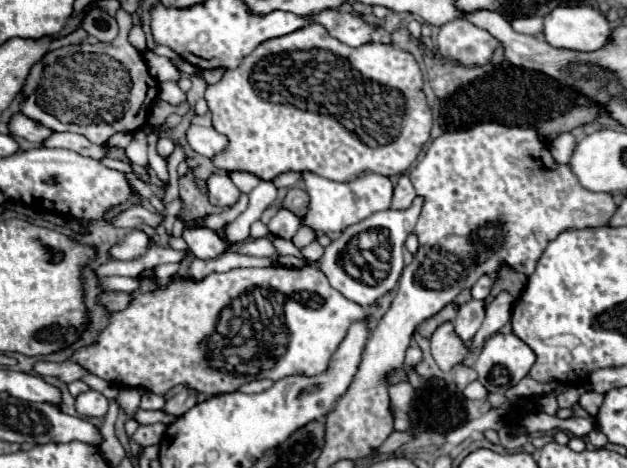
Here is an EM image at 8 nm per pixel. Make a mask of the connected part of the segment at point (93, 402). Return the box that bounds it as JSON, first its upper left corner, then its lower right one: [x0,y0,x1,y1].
[76,391,108,417]

